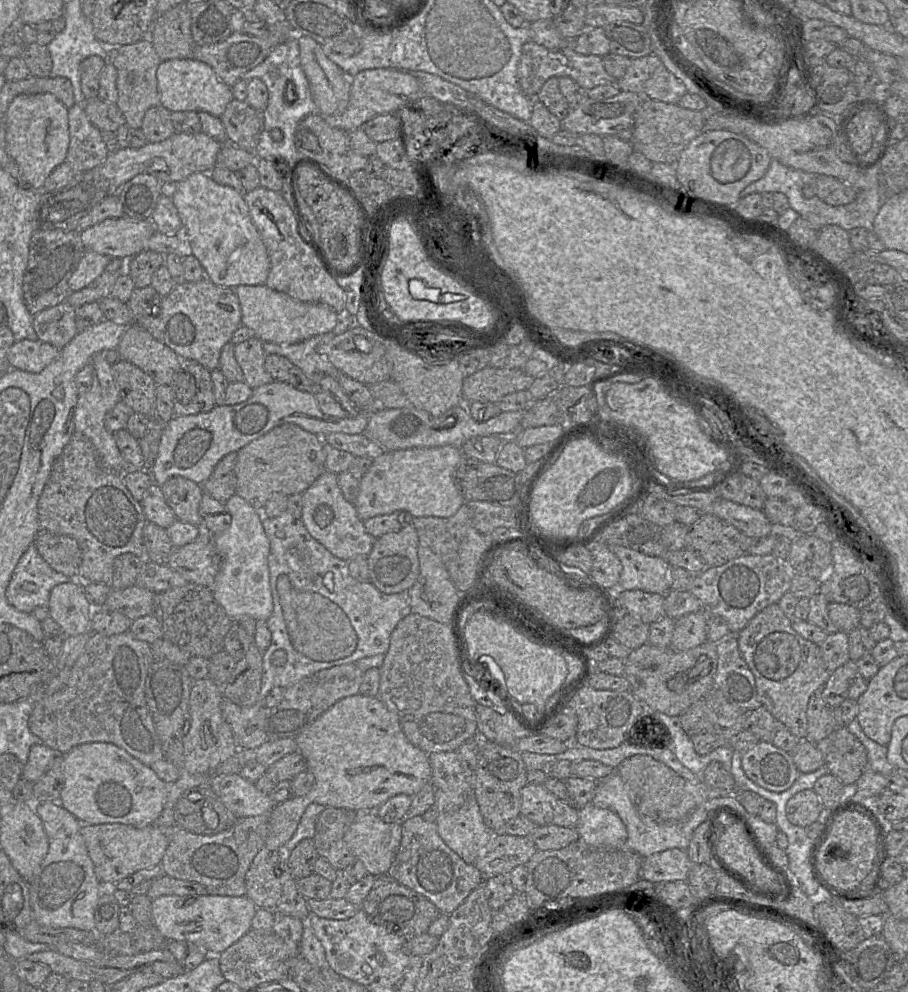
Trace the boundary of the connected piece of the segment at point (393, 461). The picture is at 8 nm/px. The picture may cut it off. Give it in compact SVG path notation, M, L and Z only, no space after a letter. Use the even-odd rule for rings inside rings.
M450 445L384 451L382 455L373 460L371 467L360 480L360 490L353 503L359 519L366 521L372 517L391 514L395 511L408 512L414 518L453 516L465 503L457 485L457 470L463 459L461 448Z

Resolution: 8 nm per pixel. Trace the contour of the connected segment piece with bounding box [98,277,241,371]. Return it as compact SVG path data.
M207 277L198 282L185 281L176 285L168 295L162 297L156 316L136 318L126 303L113 296L104 297L98 302L107 320L125 326L136 323L163 341L180 358L197 361L210 371L219 368L223 346L241 325L241 308L235 288L218 286Z

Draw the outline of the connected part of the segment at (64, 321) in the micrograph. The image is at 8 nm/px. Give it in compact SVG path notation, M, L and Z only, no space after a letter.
M63 301L34 315L33 327L38 340L61 350L78 333L76 308Z

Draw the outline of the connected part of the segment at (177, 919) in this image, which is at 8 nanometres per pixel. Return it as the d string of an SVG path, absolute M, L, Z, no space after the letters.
M163 895L152 900L151 909L153 925L168 941L191 942L203 946L211 955L220 955L252 929L251 922L257 907L246 896L204 895L181 898L175 895Z

